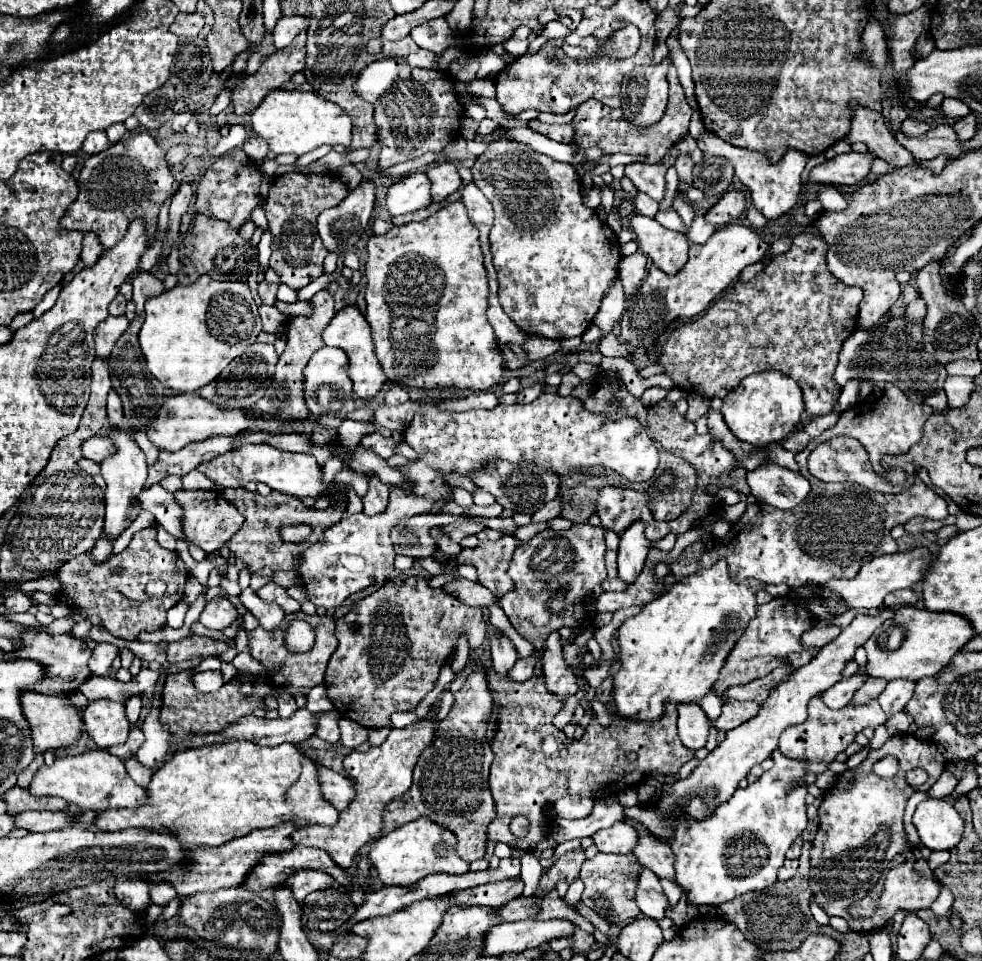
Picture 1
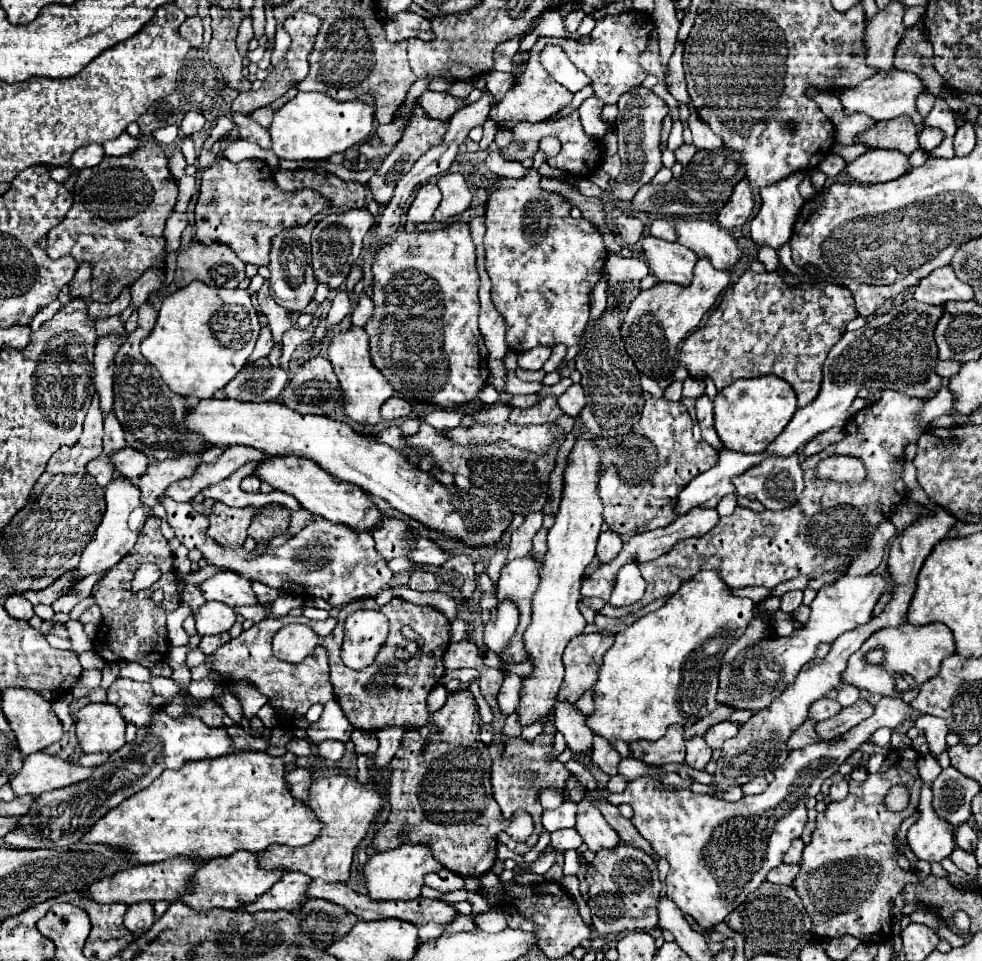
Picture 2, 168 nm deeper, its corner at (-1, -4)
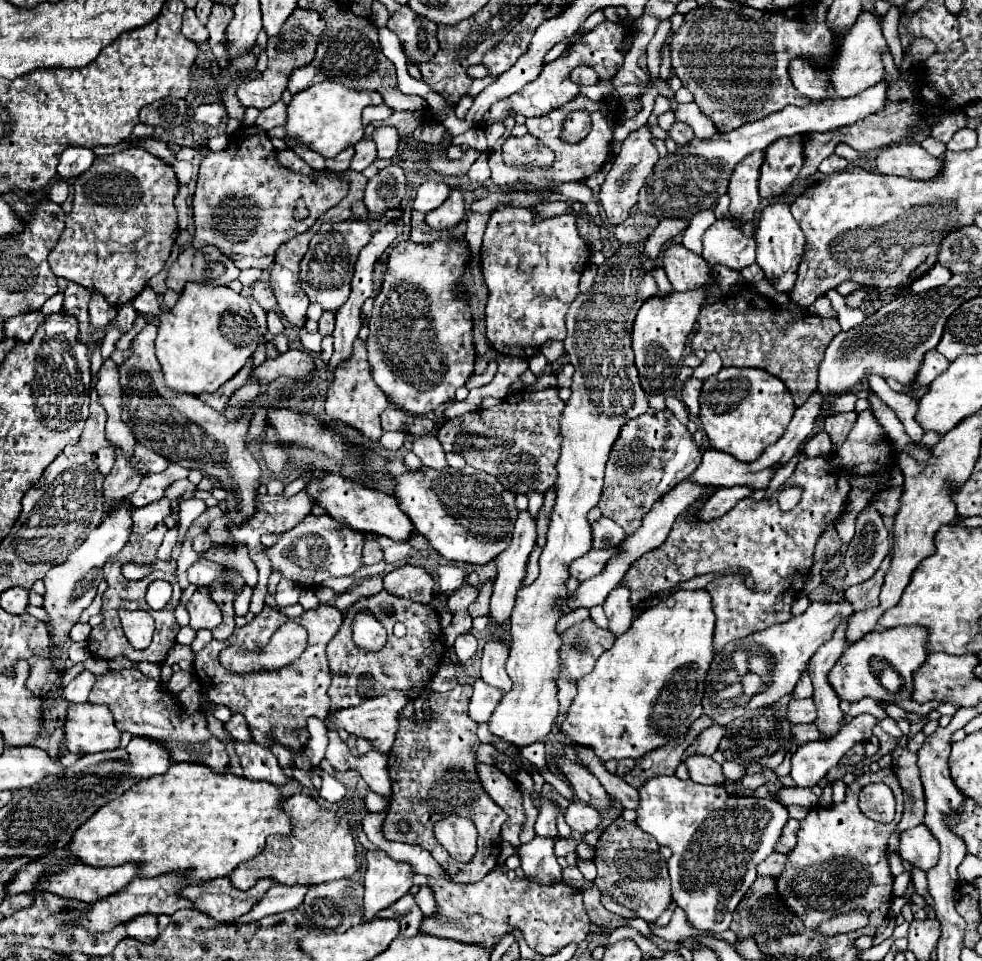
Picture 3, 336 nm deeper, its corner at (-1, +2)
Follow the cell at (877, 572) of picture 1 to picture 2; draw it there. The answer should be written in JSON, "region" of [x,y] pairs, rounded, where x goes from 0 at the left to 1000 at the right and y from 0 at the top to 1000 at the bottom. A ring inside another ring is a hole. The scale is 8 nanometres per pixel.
{"region":[[[892,595],[882,599],[859,599],[849,608],[837,610],[827,626],[825,645],[817,656],[811,656],[800,664],[788,662],[782,668],[756,676],[745,691],[735,691],[731,730],[764,739],[778,739],[784,735],[784,730],[798,720],[796,716],[809,710],[815,695],[829,685],[829,676],[835,668],[847,670],[855,660],[886,647],[892,626],[906,614],[906,610],[906,599]]]}

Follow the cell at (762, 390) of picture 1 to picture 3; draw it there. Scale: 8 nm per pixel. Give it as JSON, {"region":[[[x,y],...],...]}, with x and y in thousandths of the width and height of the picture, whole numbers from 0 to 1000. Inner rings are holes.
{"region":[[[735,383],[717,395],[713,408],[713,439],[723,464],[758,481],[768,481],[784,462],[796,456],[809,427],[798,398],[772,383]]]}

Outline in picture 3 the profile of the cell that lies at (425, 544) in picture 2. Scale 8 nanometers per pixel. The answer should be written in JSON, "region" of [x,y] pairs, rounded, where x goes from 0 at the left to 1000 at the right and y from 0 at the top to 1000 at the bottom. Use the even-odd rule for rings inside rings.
{"region":[[[385,558],[383,562],[385,562],[385,566],[391,574],[391,583],[395,587],[407,587],[407,585],[411,585],[411,581],[415,581],[420,576],[420,568],[415,564],[401,564],[393,558]]]}

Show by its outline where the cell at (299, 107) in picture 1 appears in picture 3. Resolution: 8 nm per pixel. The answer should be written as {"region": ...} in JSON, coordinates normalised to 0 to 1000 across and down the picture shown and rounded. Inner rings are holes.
{"region":[[[326,85],[303,96],[293,108],[291,135],[295,144],[314,150],[330,164],[340,164],[352,152],[360,152],[371,144],[369,114],[375,108],[389,108],[389,100],[381,94],[358,94],[342,85]]]}

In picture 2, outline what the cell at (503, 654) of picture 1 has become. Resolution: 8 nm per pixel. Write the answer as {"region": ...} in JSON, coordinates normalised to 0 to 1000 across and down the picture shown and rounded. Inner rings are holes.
{"region":[[[517,624],[507,626],[507,633],[501,635],[499,647],[493,651],[493,670],[499,678],[511,681],[519,670],[521,660],[527,651],[527,633]]]}

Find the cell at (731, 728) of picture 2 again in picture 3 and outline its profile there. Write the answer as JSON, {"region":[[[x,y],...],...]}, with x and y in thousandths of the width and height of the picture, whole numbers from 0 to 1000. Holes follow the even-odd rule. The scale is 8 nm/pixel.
{"region":[[[723,755],[719,758],[707,772],[703,778],[699,778],[699,783],[695,785],[695,793],[699,793],[699,789],[713,785],[713,787],[725,787],[731,780],[733,770],[737,768],[739,758],[737,755]]]}

